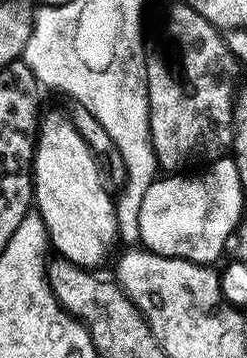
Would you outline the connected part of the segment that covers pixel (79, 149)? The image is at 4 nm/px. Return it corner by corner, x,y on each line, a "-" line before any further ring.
50,111
41,116
32,178
32,203
46,226
49,246
78,267
98,269
118,239
118,212
111,192
102,183
97,159
67,112

